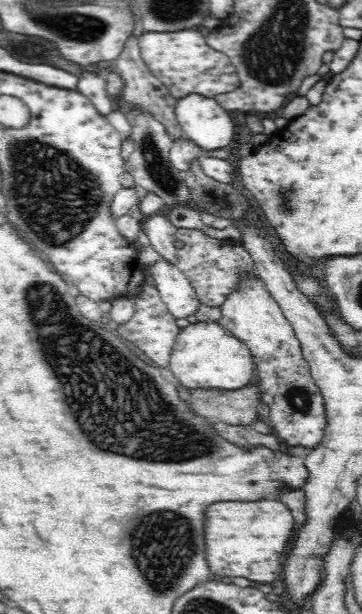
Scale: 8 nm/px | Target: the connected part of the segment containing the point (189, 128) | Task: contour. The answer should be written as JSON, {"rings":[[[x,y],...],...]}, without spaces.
{"rings":[[[189,94],[177,100],[175,116],[187,141],[190,141],[201,152],[214,152],[215,149],[233,148],[238,143],[235,125],[228,111],[219,106],[214,98],[206,98],[197,94]]]}

